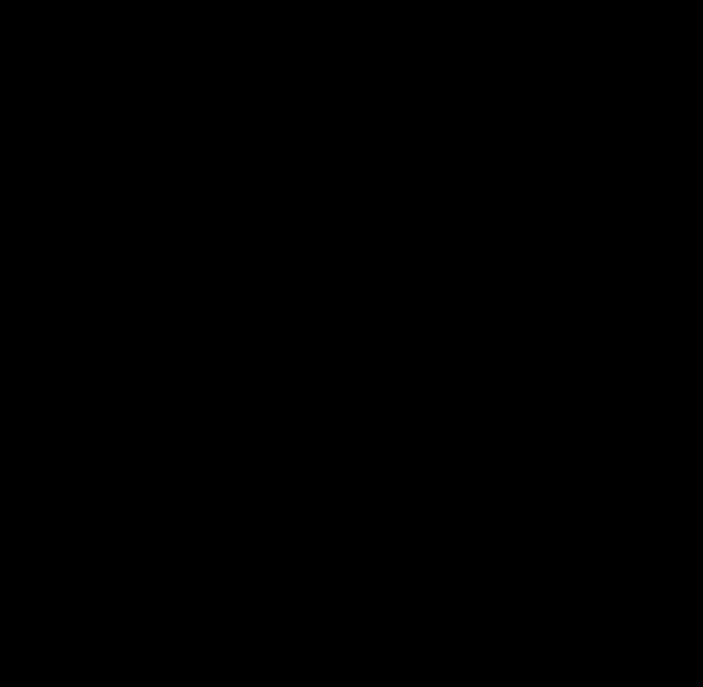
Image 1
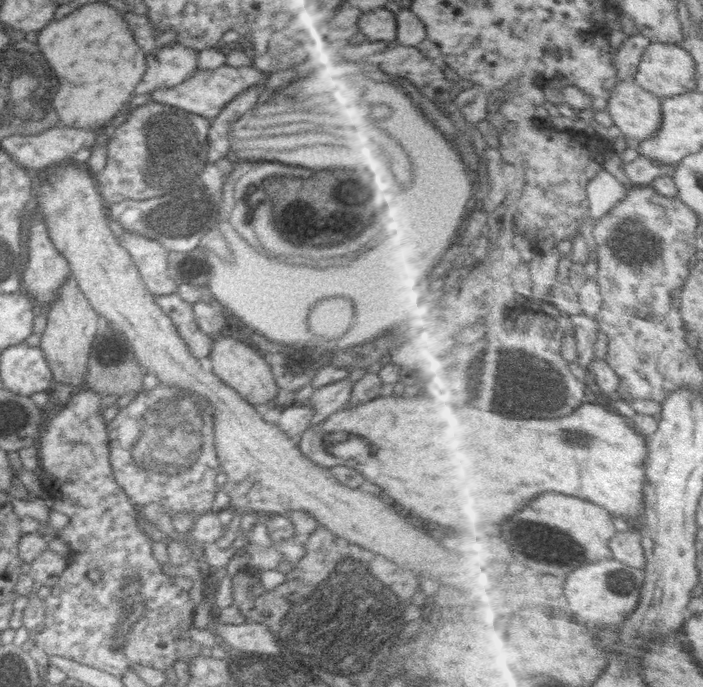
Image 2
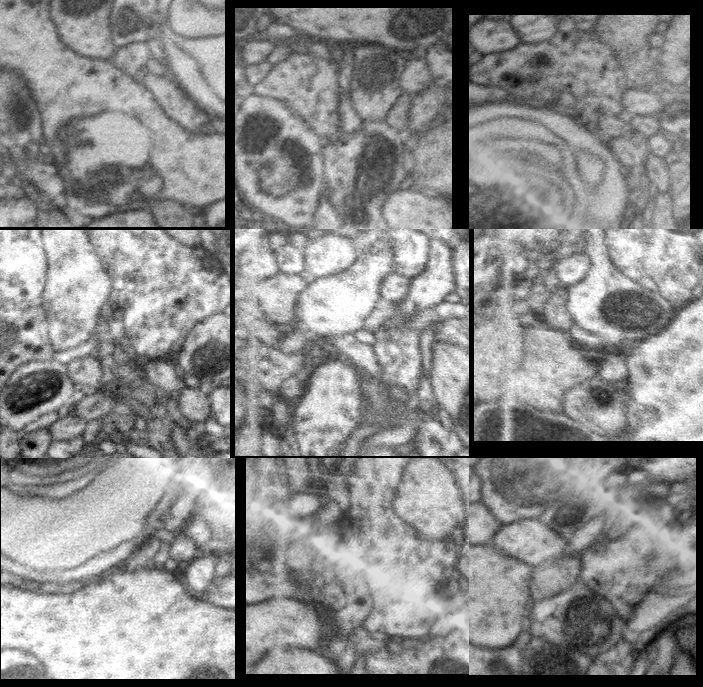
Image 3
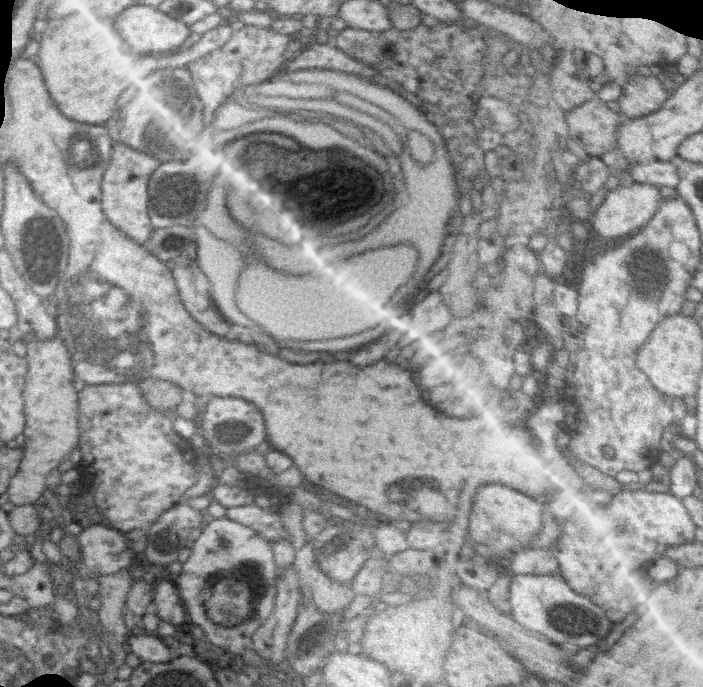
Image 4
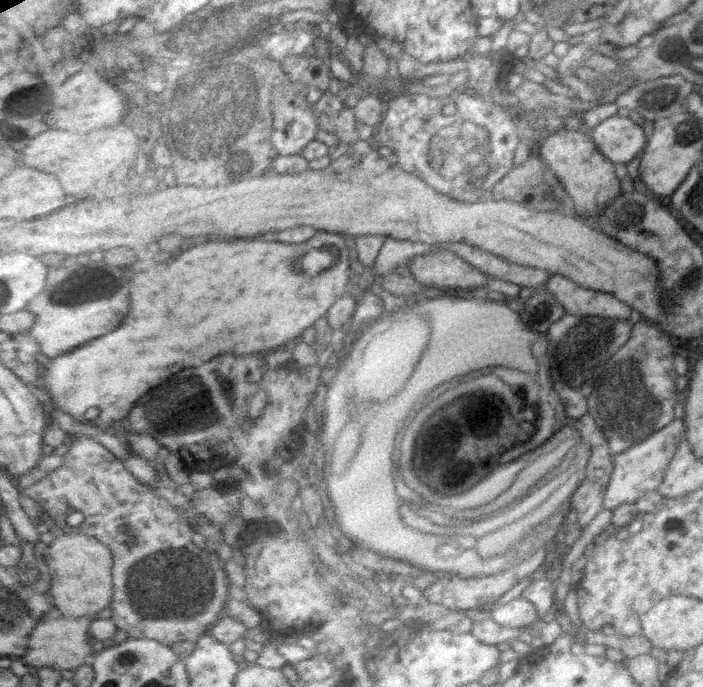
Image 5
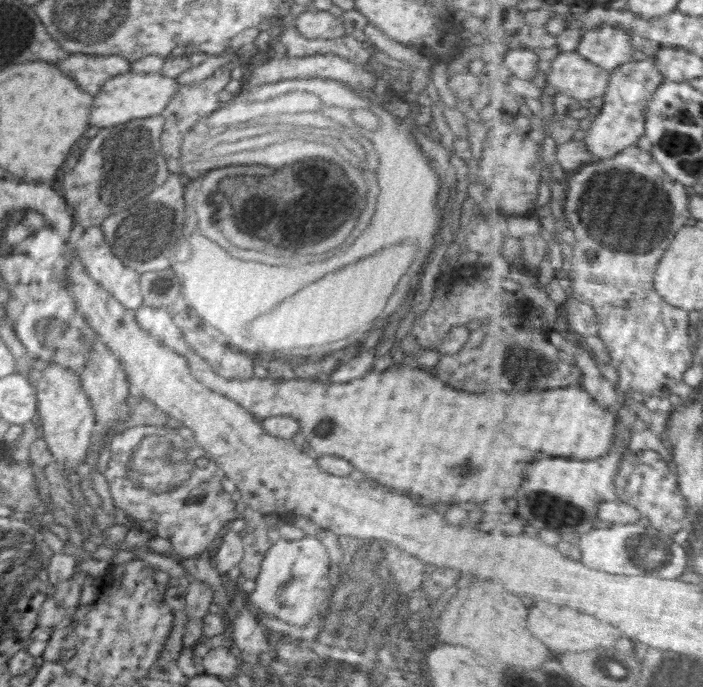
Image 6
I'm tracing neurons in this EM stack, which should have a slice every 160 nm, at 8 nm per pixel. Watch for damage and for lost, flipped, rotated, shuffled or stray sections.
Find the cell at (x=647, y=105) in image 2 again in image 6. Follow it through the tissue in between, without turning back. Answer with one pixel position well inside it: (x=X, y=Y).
(x=572, y=74)

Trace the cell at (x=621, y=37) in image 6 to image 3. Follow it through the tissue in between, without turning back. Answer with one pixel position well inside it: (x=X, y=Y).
(x=329, y=255)

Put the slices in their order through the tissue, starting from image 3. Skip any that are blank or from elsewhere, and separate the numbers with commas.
3, 4, 6, 5, 2

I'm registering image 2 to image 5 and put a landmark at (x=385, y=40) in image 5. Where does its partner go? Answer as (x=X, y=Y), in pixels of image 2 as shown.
(x=153, y=580)

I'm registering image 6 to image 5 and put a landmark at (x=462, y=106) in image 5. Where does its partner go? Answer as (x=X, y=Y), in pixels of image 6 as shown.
(x=144, y=503)

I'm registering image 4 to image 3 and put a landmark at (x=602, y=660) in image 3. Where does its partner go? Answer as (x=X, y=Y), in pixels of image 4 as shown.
(x=179, y=165)

